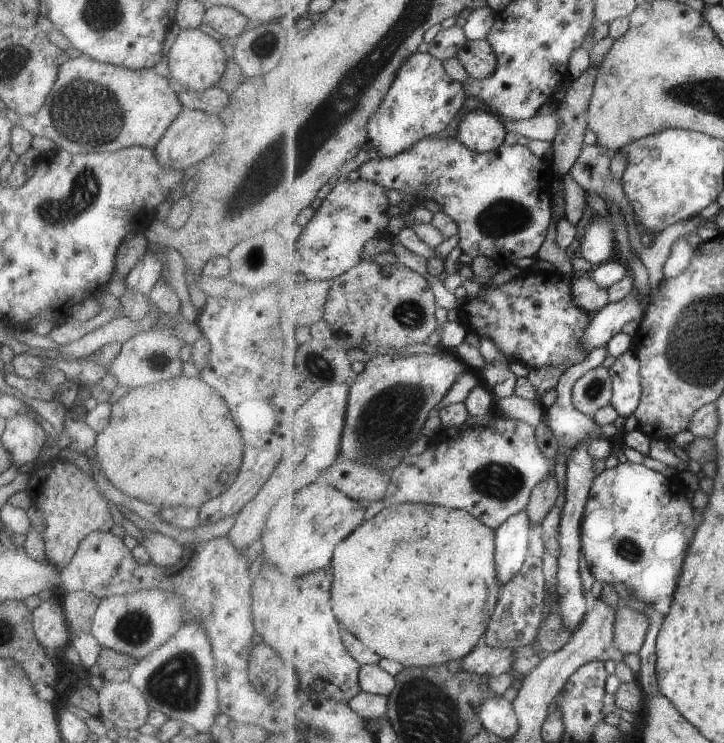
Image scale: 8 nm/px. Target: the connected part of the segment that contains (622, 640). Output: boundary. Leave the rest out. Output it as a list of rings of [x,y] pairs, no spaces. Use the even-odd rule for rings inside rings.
[[[620,605],[615,621],[615,646],[625,655],[639,654],[649,632],[647,616],[638,610]]]

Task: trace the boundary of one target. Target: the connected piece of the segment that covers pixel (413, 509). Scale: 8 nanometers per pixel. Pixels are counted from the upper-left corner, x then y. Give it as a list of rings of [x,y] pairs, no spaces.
[[[398,504],[381,510],[377,516],[361,524],[353,536],[343,540],[337,546],[335,558],[333,558],[333,570],[335,570],[335,582],[333,582],[333,602],[337,618],[351,630],[359,640],[363,640],[373,652],[381,654],[383,658],[397,660],[406,667],[433,667],[447,664],[453,660],[466,657],[474,648],[481,636],[487,632],[493,612],[502,594],[501,582],[497,576],[497,564],[495,564],[496,530],[483,524],[473,513],[463,509],[453,509],[435,504]]]

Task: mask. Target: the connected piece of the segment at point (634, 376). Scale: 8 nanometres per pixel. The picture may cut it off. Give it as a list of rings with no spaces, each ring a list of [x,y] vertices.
[[[627,351],[610,366],[614,395],[612,404],[625,419],[634,414],[643,396],[641,360],[635,351]]]

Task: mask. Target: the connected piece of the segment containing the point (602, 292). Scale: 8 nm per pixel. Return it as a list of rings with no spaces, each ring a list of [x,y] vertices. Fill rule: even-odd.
[[[590,272],[581,273],[573,279],[572,292],[575,303],[587,310],[589,314],[596,314],[610,303],[608,289],[599,286],[590,276]]]

